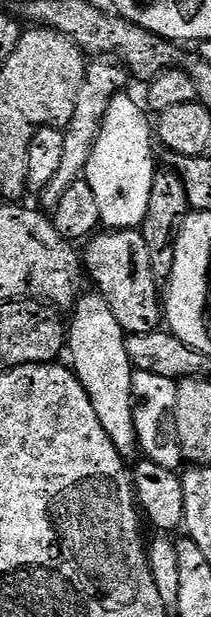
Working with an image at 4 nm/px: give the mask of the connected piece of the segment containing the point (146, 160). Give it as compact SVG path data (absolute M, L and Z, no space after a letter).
M118 94L113 99L111 106L107 106L103 126L95 138L91 158L83 173L84 180L89 183L99 201L101 224L109 230L137 230L147 218L147 202L151 202L151 182L159 168L158 165L153 165L155 128L151 120L145 117L146 109L142 108L129 94Z

